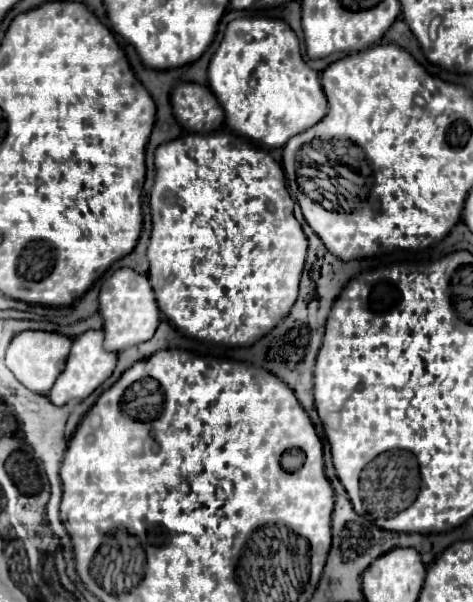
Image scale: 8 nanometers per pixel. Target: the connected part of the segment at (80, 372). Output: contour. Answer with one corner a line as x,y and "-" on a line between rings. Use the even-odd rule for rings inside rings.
85,331
83,335
73,339
71,355
67,359
65,371
57,377
55,385
49,391
49,399
53,405
65,405
69,401
83,401
89,397
107,377
111,377
117,365
117,353
109,353
103,349
103,331

